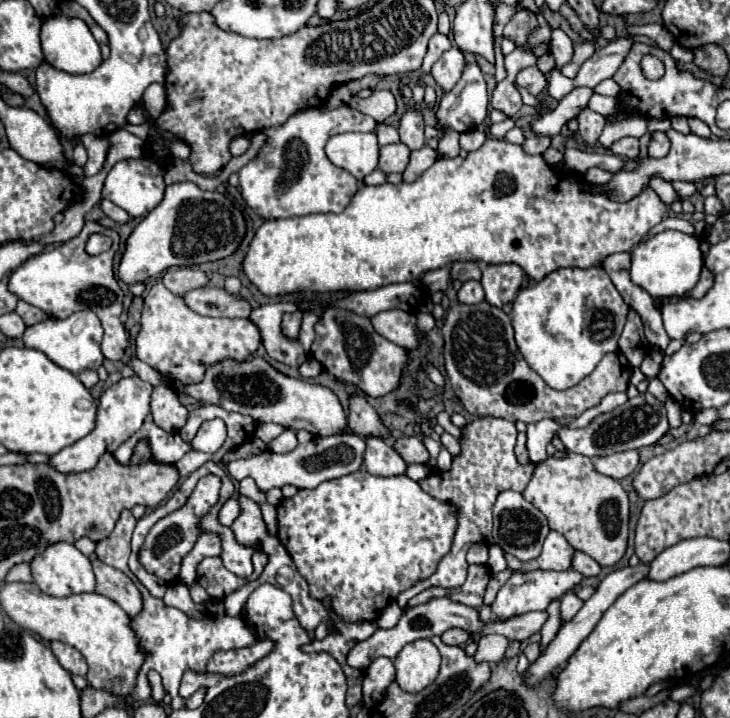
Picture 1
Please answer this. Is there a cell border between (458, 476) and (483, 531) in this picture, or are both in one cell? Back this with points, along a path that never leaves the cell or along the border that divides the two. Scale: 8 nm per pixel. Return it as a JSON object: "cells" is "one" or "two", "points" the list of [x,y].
{"cells":"one","points":[[476,518],[483,529]]}

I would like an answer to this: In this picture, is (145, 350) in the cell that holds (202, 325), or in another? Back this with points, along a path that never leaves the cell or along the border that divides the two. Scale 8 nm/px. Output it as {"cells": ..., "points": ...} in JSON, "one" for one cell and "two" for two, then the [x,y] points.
{"cells":"one","points":[[173,336]]}

